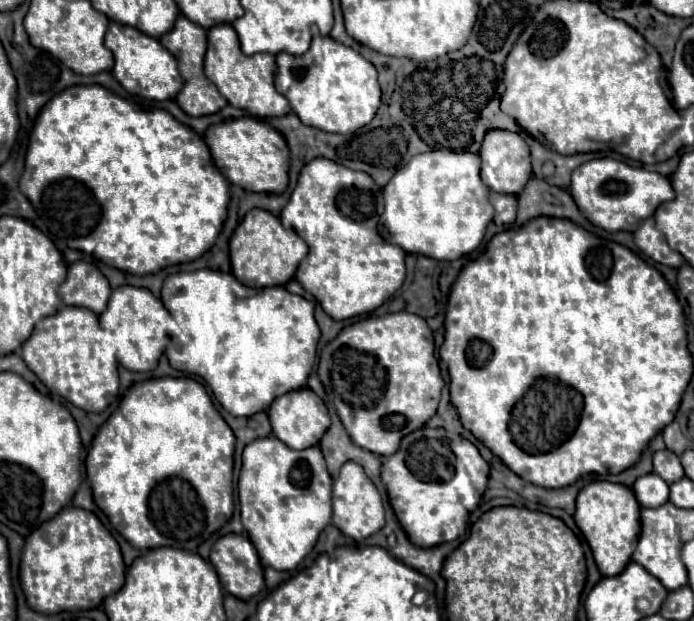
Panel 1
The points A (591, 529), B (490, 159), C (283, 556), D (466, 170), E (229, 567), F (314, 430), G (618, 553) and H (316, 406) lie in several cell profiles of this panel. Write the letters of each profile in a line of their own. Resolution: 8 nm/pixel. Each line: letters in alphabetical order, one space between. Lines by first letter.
A G
B
C
D
E
F H

